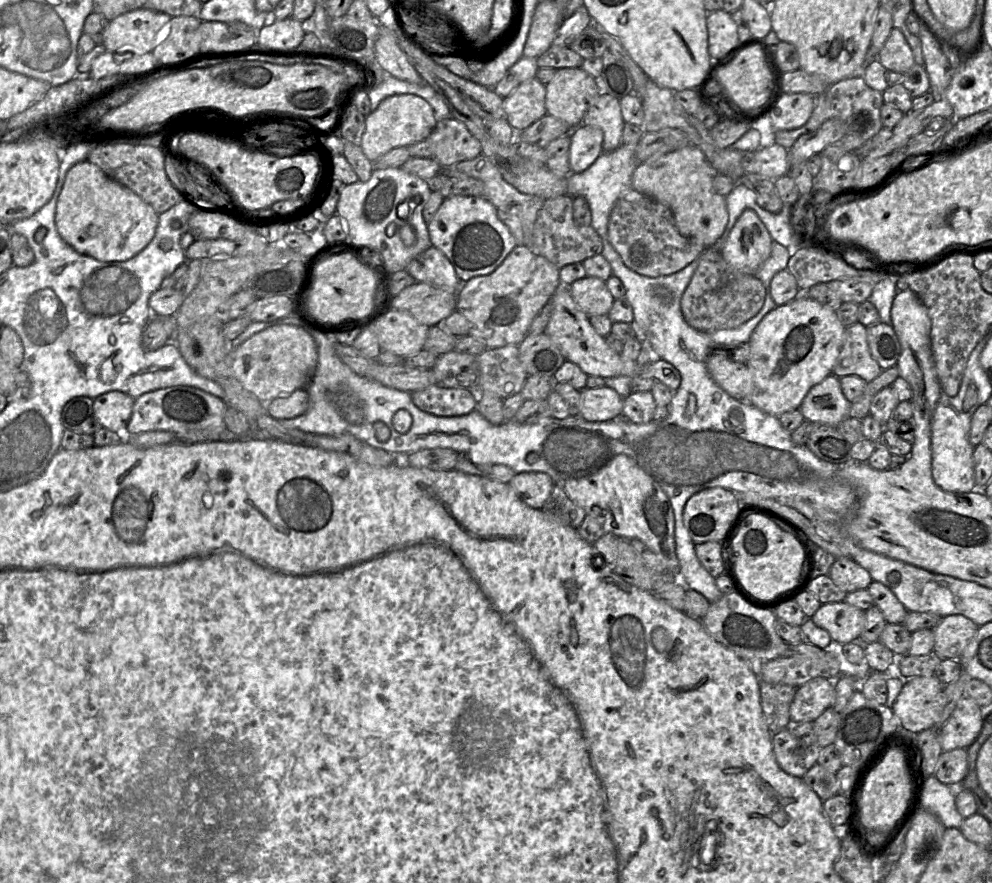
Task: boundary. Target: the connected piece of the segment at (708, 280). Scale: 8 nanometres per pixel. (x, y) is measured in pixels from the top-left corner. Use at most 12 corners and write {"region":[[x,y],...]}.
{"region":[[707,247],[681,298],[689,326],[733,329],[766,288]]}

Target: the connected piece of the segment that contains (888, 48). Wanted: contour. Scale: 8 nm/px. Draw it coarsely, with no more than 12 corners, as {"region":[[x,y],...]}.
{"region":[[893,27],[879,62],[904,73],[915,63],[903,33]]}

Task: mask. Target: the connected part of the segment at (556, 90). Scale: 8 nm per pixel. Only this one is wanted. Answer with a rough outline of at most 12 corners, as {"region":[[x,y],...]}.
{"region":[[560,68],[546,87],[547,114],[582,124],[600,82]]}

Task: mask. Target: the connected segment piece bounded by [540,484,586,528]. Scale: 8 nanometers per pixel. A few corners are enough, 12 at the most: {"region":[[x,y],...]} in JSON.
{"region":[[556,484],[540,510],[578,528],[586,511]]}

